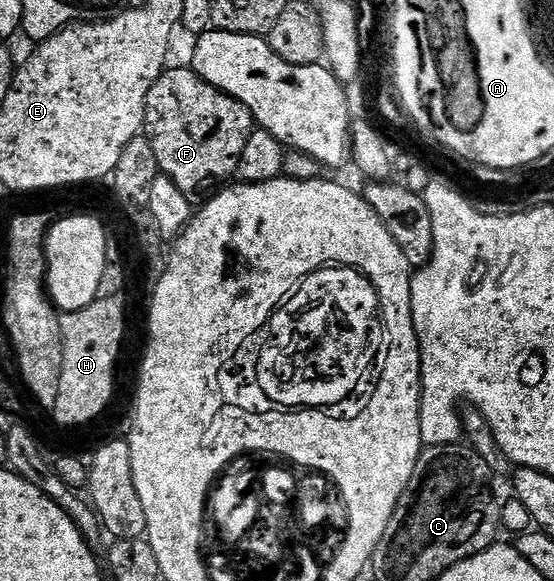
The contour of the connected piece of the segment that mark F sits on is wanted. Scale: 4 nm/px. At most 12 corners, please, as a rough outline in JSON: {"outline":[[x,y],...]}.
{"outline":[[193,68],[162,71],[144,136],[197,195],[237,171],[249,108]]}

